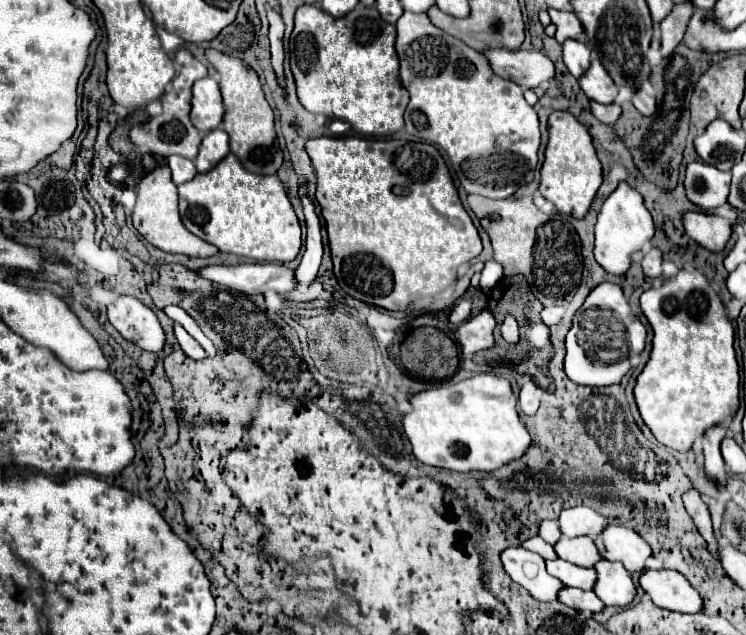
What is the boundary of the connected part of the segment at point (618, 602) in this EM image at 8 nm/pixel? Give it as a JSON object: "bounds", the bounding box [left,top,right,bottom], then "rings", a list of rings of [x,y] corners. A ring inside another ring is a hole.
{"bounds":[594,561,636,607],"rings":[[[598,561],[598,565],[594,565],[594,569],[598,575],[596,583],[594,583],[594,593],[598,595],[598,599],[604,605],[624,607],[634,599],[636,587],[632,583],[630,573],[622,567],[622,563]]]}

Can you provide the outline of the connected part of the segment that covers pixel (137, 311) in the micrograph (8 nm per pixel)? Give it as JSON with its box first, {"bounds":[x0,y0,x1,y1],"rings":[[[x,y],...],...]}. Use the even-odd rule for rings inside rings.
{"bounds":[108,295,166,353],"rings":[[[120,295],[118,301],[108,307],[108,319],[126,341],[138,345],[140,349],[150,353],[164,349],[166,335],[158,317],[136,297]]]}

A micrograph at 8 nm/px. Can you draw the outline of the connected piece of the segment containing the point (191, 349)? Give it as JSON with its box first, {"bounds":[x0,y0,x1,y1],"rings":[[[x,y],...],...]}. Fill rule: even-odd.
{"bounds":[174,325,206,359],"rings":[[[174,325],[174,335],[176,335],[182,351],[184,351],[188,357],[192,357],[192,359],[206,359],[206,351],[194,341],[194,337],[190,337],[190,335],[186,333],[186,329],[182,329],[180,325]]]}

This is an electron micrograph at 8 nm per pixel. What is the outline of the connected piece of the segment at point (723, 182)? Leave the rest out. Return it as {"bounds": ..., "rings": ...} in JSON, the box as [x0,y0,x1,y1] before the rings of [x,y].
{"bounds":[686,161,730,209],"rings":[[[694,161],[686,167],[686,195],[702,209],[716,209],[728,203],[730,195],[730,173],[720,171],[712,165]]]}

